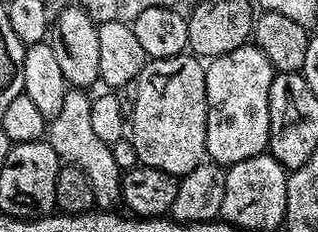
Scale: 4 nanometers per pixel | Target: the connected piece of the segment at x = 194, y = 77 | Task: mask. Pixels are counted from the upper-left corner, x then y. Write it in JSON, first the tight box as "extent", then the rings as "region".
{"extent":[129,54,207,178],"region":[[[194,54],[148,59],[137,80],[137,98],[129,113],[129,139],[142,167],[165,170],[165,174],[182,178],[204,163],[207,156],[206,73],[204,61]]]}

